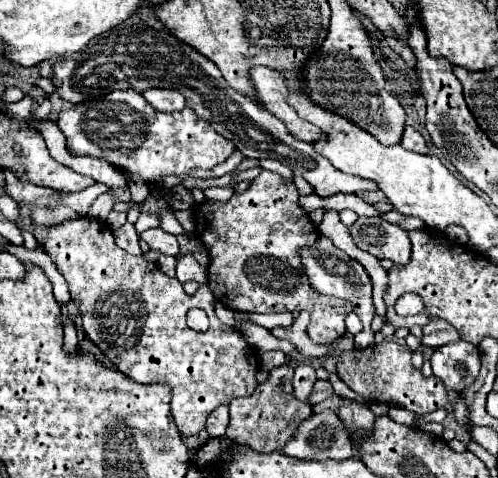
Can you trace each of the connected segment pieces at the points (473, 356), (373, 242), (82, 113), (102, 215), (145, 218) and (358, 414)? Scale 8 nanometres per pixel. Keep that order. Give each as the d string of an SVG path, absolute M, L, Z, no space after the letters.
M456 341L440 347L430 359L432 373L452 391L464 391L474 383L480 371L480 353L472 343Z
M360 217L350 233L354 243L372 253L376 259L390 259L392 263L406 265L410 261L410 239L406 231L394 223L384 221L382 217Z
M132 89L112 91L100 99L92 99L88 103L80 103L68 111L62 111L60 119L58 119L58 127L66 135L70 153L100 157L110 165L116 165L128 173L144 177L146 181L150 181L152 177L162 177L162 175L182 175L192 169L212 169L214 165L224 163L236 151L232 141L228 141L220 133L216 133L190 107L184 107L174 113L160 113L152 105L146 103L142 93L132 91Z
M102 193L94 203L92 203L92 207L90 207L90 211L88 211L88 217L90 219L106 219L106 215L114 209L114 205L116 205L116 199L114 199L114 195L110 195L110 193Z
M140 213L138 223L136 223L136 231L142 233L150 227L158 227L160 225L160 215L158 213Z
M342 399L340 409L338 409L338 417L346 425L350 425L350 435L354 435L360 429L370 431L374 425L374 419L376 419L376 415L368 409L368 405L362 405L352 399Z

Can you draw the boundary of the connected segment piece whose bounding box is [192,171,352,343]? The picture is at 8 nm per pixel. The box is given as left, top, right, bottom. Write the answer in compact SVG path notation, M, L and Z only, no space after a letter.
M262 171L262 175L254 179L244 193L232 195L224 203L204 199L198 207L194 205L192 213L198 237L206 245L210 255L208 287L224 307L244 313L308 311L312 317L308 325L308 335L316 343L334 343L346 333L344 317L352 311L352 305L344 299L316 295L312 287L308 287L308 279L300 267L298 249L310 247L318 239L318 231L312 225L308 213L298 205L298 191L292 179L284 179L272 171Z

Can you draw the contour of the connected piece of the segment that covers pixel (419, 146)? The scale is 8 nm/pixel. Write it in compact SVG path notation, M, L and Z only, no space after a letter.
M406 127L404 137L402 137L402 147L408 149L408 151L414 151L414 153L422 153L422 155L428 153L424 137L416 129L412 129L412 127Z

